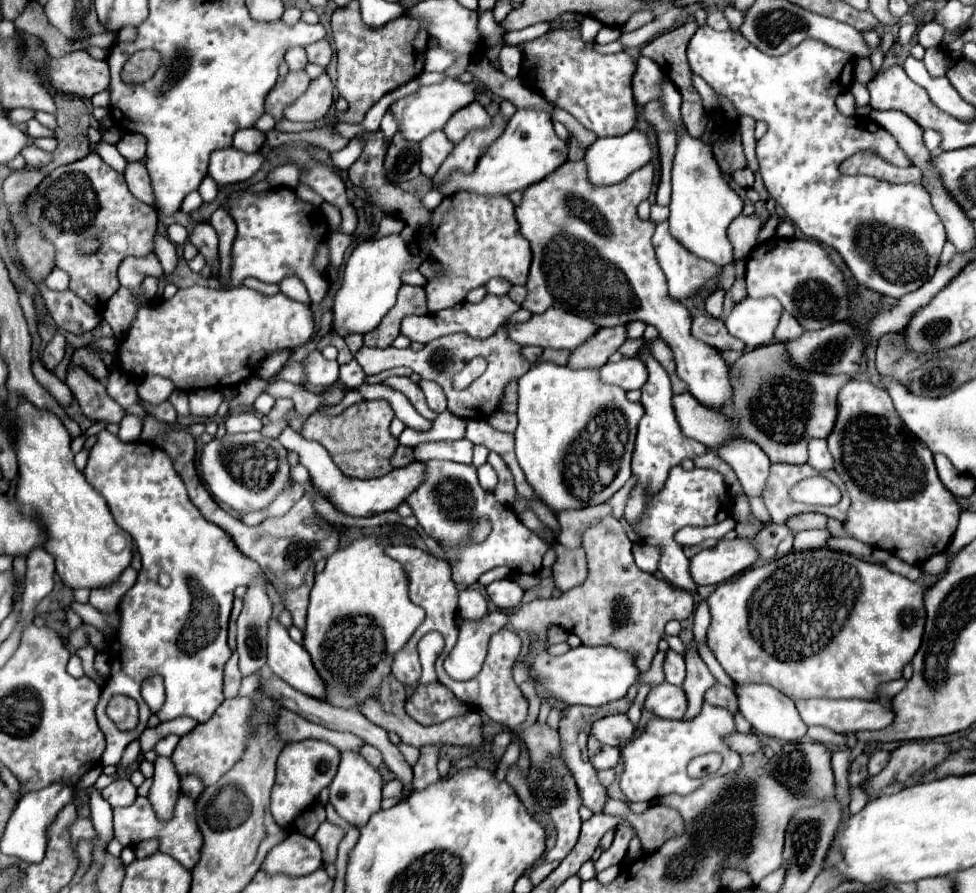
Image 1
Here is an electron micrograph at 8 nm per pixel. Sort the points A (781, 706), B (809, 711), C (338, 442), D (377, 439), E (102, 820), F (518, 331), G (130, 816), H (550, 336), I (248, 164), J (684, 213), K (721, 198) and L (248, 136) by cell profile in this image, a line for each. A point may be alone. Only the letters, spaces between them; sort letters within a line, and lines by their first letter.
A
B
C D
E
F H
G
I
J K
L

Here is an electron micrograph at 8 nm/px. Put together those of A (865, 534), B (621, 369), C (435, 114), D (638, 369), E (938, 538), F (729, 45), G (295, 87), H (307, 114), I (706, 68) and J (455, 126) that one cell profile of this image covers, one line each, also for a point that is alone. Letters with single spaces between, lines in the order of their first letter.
A E
B D
C
F I
G
H
J

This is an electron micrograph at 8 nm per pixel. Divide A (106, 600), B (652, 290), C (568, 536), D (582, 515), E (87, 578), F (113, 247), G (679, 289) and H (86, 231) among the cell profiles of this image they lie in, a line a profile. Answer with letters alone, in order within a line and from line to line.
A
B
C D
E
F H
G

